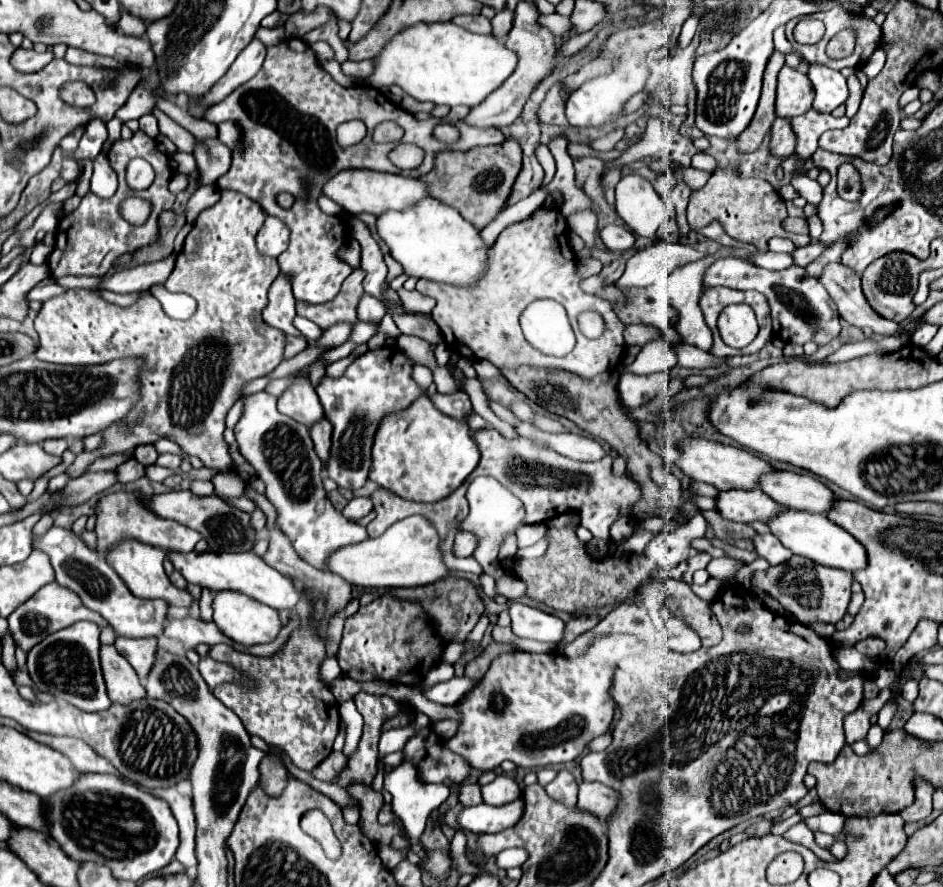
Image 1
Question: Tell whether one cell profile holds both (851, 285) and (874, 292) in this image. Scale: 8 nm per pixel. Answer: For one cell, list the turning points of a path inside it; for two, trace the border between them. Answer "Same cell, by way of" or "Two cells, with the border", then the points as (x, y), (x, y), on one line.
Two cells, with the border (860, 275), (862, 291), (869, 306), (879, 316), (887, 317), (889, 320), (894, 320), (901, 324)

